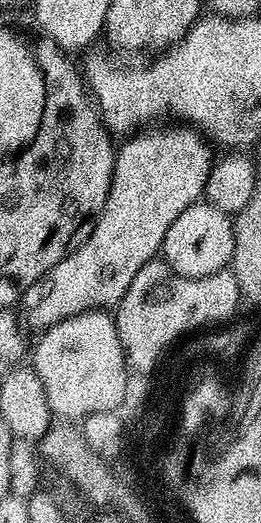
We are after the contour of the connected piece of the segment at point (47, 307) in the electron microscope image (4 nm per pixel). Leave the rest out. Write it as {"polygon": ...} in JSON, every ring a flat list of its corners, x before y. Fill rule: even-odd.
{"polygon":[[172,123,169,129,148,127,135,135,116,150,112,189,108,193,102,211,96,216,96,226,91,235,62,263,58,263,45,277,29,287,23,295,23,320,29,330,43,331,51,325,62,323,68,317,85,313,91,309,107,310,115,306,126,295,126,287,130,287,130,279,142,271,147,261,153,260,161,252,166,231,170,231,170,223,186,211,186,207,197,204,204,196,204,188,214,164,213,146,209,144,203,133,184,123]]}

